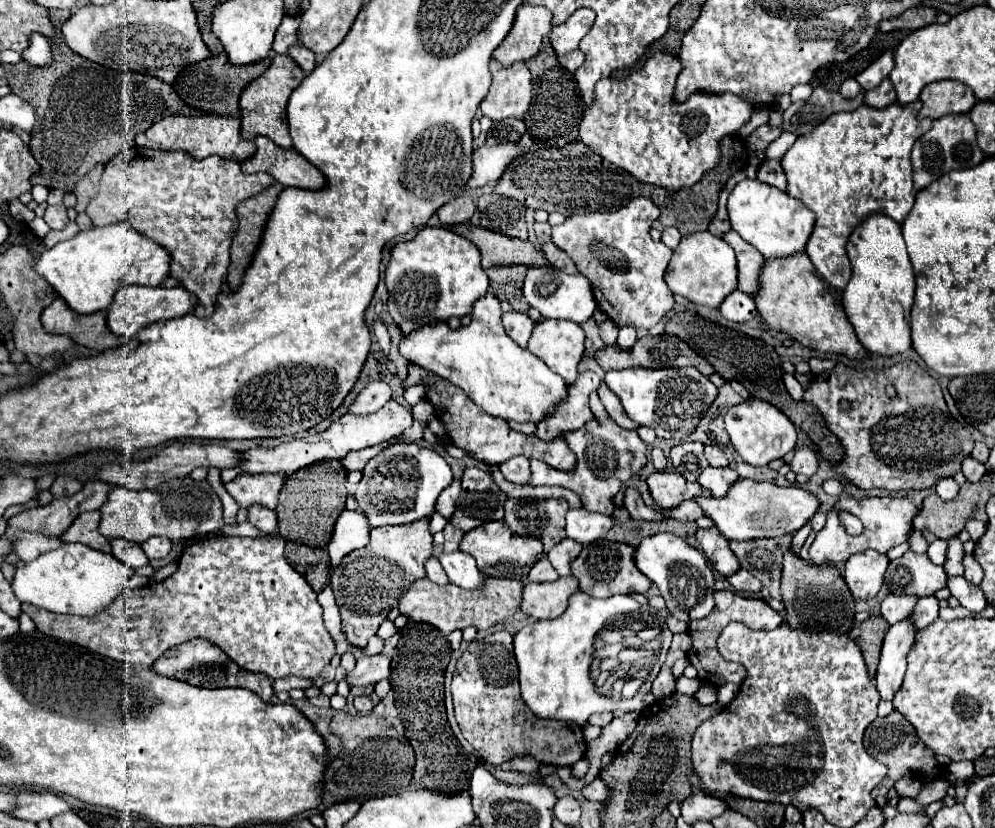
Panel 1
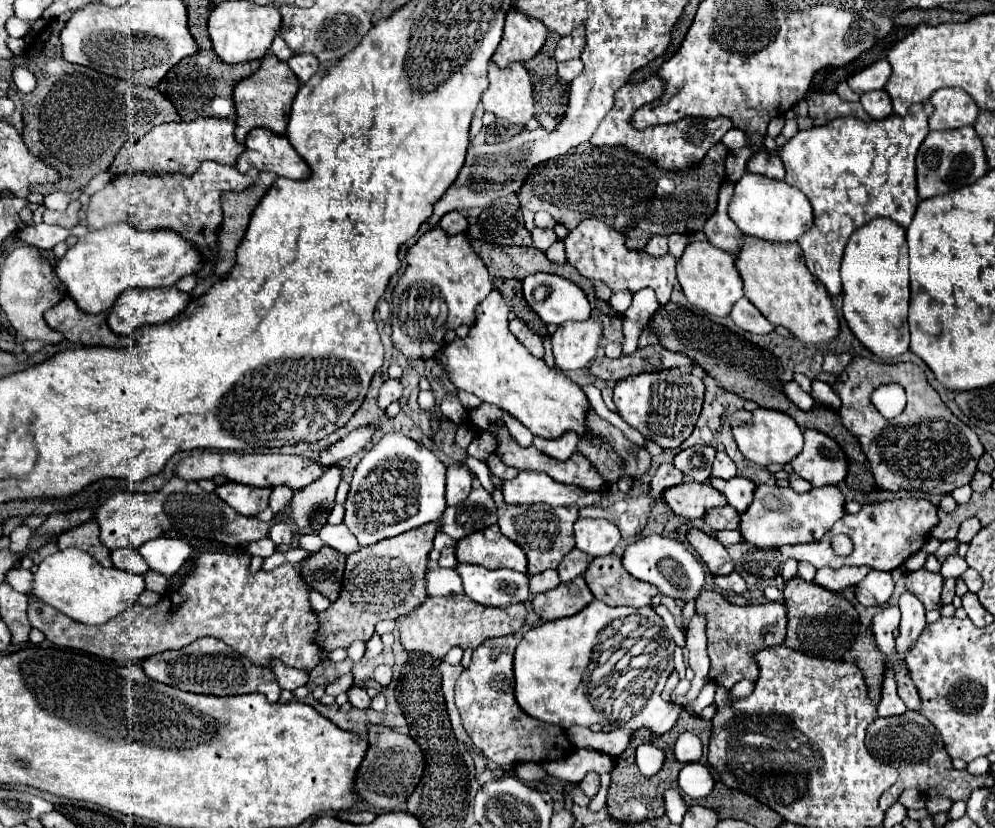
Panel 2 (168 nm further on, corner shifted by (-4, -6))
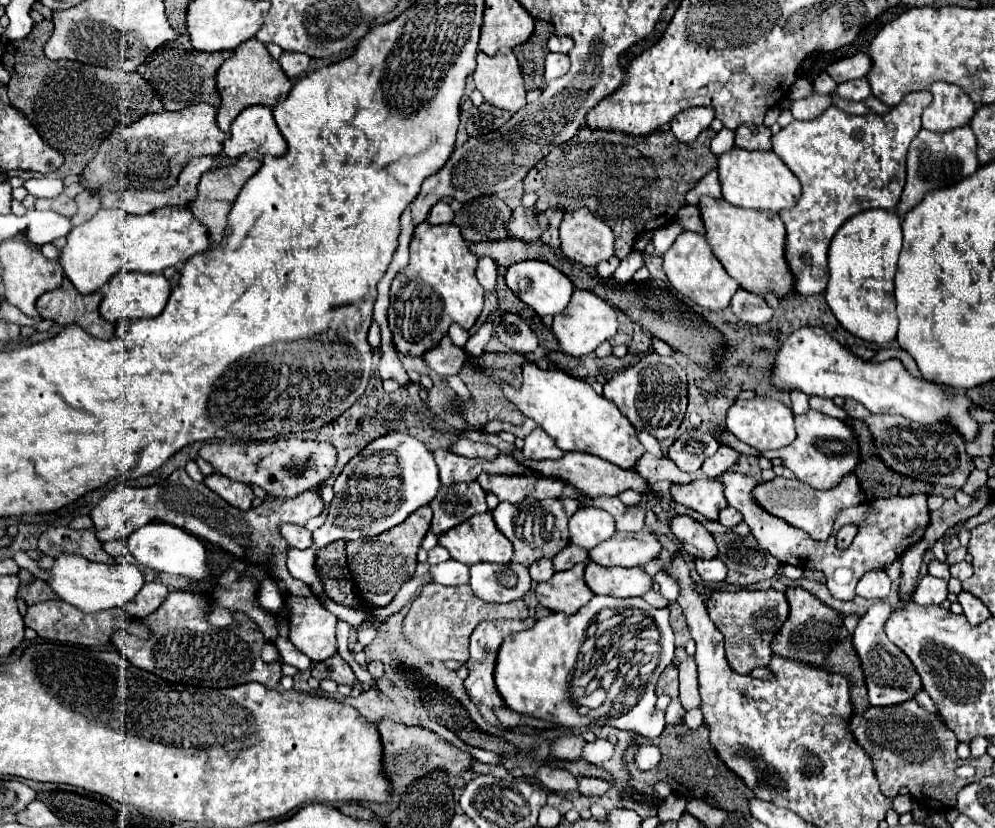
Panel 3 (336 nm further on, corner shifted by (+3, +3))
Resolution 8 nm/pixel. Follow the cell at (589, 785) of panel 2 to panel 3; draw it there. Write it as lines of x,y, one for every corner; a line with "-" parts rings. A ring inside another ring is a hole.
582,778
578,780
578,790
584,794
584,796
604,796
608,792
610,784
606,780
600,780
600,778

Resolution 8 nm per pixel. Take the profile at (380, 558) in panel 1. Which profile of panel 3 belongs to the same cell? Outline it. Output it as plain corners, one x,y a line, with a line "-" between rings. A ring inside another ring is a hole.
430,506
418,508
410,514
408,520
404,520
400,526
382,532
380,536
372,540
348,540
346,552
348,552
348,566
354,576
354,582
358,586
358,592
368,604
374,606
388,606
400,586
414,576
416,570
416,554
420,548
420,542
424,540
426,532
430,530
432,510

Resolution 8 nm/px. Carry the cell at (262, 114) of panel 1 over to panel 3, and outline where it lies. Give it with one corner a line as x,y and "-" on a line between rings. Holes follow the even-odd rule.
250,38
248,42
240,44
240,48
236,48
234,54
220,66
216,78
218,78
216,86
218,86
220,98
222,98
222,106
216,114
216,122
222,132
230,132
230,124
244,108
254,106
254,104
274,106
274,104
278,104
278,100
284,100
292,88
292,82
280,70
278,60
274,60
268,54
266,46
256,38

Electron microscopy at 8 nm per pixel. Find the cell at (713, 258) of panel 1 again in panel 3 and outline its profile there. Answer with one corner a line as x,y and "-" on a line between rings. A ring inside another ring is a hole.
682,232
676,242
672,244
672,248
662,256
664,260
664,272
668,282
686,298
690,298
692,302
696,302
698,306
712,310
712,312
720,312
724,310
734,292
740,288
736,284
736,280
732,280
732,276
728,276
728,272
724,270
724,266
716,260
716,256
712,254
706,238
702,234
696,232

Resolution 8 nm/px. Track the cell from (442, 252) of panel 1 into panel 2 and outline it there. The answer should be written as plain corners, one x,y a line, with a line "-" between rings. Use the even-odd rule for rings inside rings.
433,227
407,249
407,269
393,291
391,327
395,347
409,359
431,359
433,347
443,345
447,329
475,323
475,307
493,291
487,267
465,235
447,235

